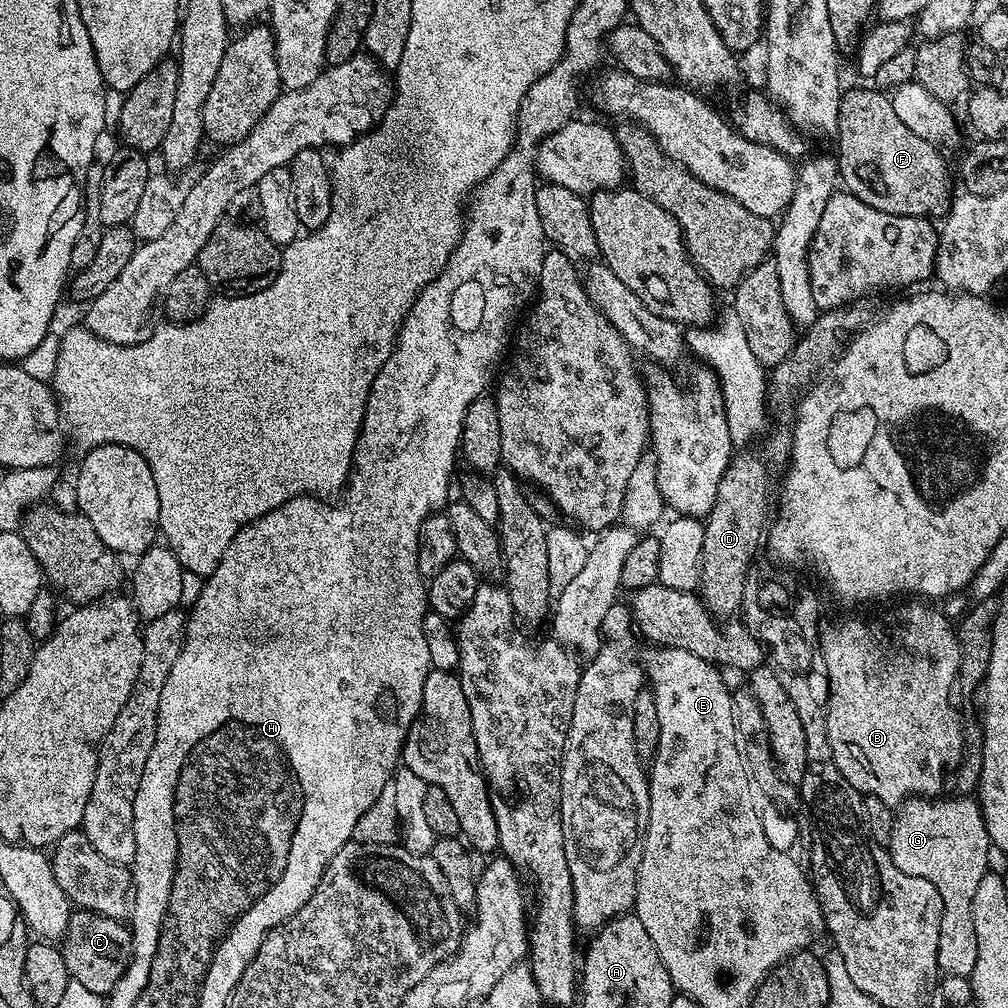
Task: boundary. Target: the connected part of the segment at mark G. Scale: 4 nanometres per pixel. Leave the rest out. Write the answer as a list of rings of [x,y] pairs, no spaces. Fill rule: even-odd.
[[[956,794],[953,797],[953,800],[937,799],[936,808],[928,808],[930,800],[927,796],[913,796],[905,800],[895,813],[894,830],[886,847],[894,866],[905,869],[912,876],[934,882],[938,894],[944,899],[942,926],[938,934],[938,969],[946,970],[950,976],[968,978],[971,977],[971,972],[973,975],[977,971],[981,963],[978,958],[978,934],[974,930],[972,899],[978,890],[978,882],[982,882],[984,875],[990,871],[988,852],[992,848],[992,839],[986,830],[979,799],[968,794]]]

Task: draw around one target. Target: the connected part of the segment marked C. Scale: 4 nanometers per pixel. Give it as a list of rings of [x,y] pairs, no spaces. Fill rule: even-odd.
[[[76,910],[64,931],[62,951],[69,977],[104,998],[122,979],[124,969],[132,959],[132,929],[124,920]]]

